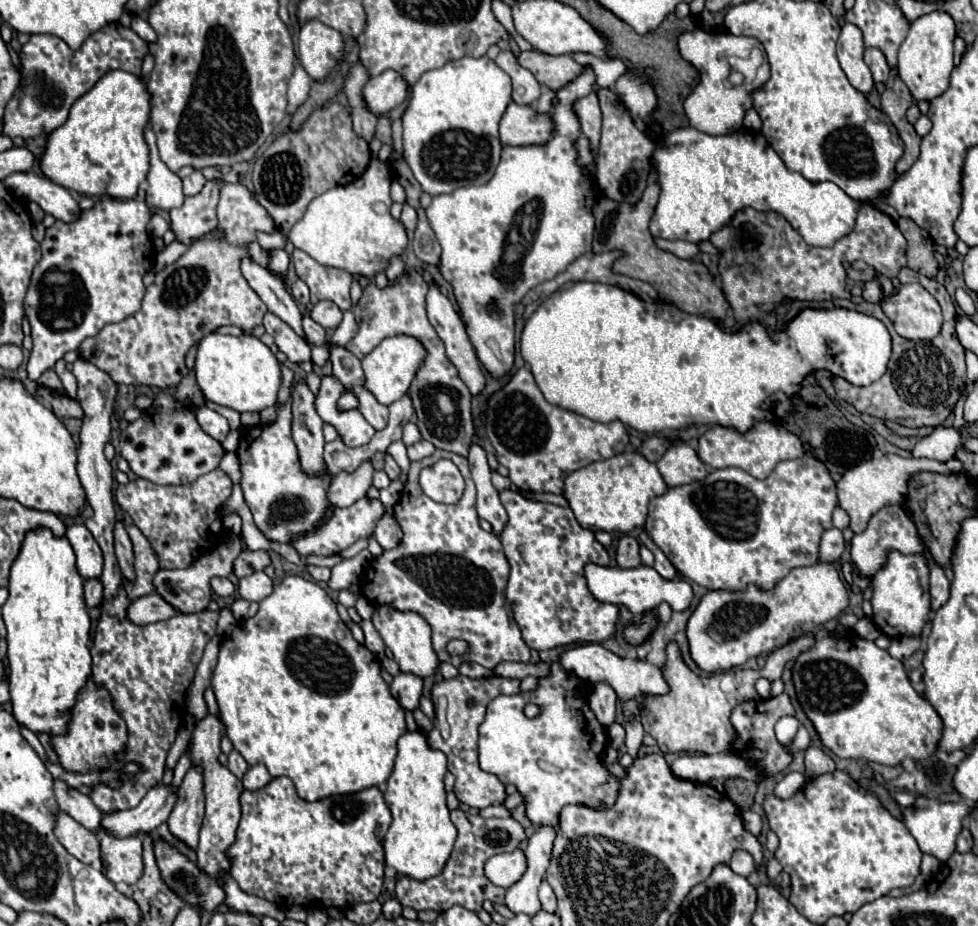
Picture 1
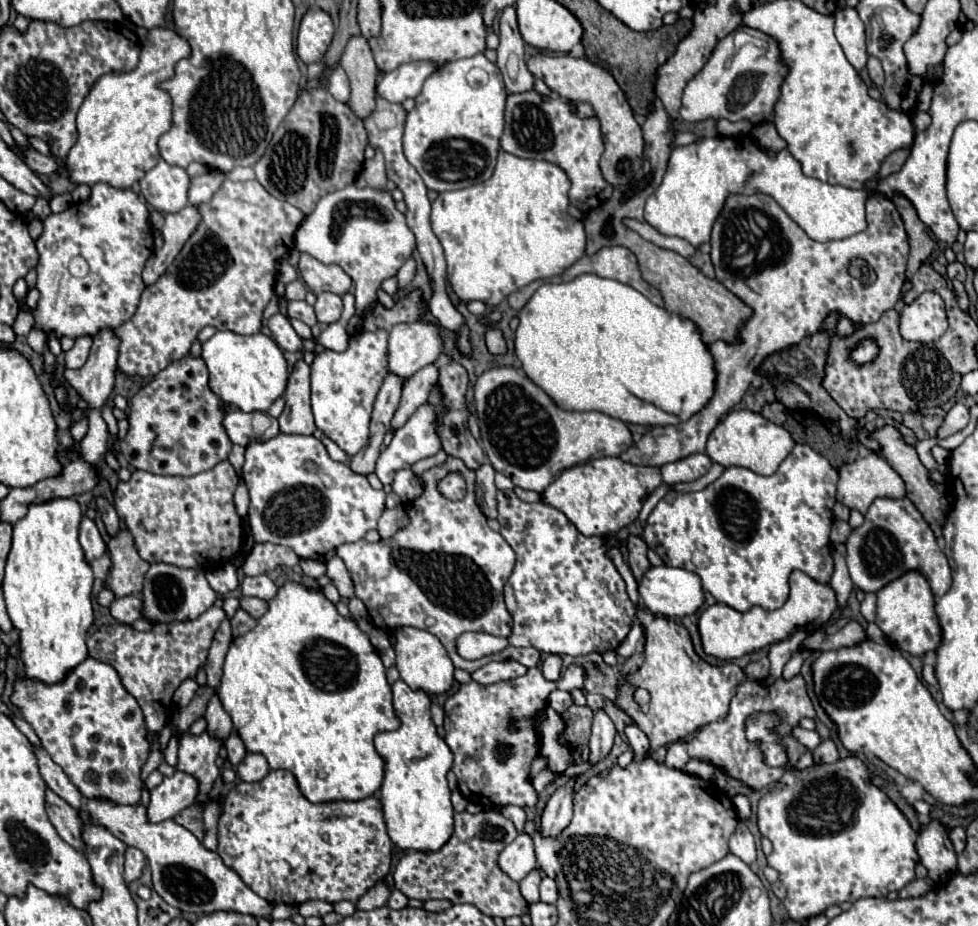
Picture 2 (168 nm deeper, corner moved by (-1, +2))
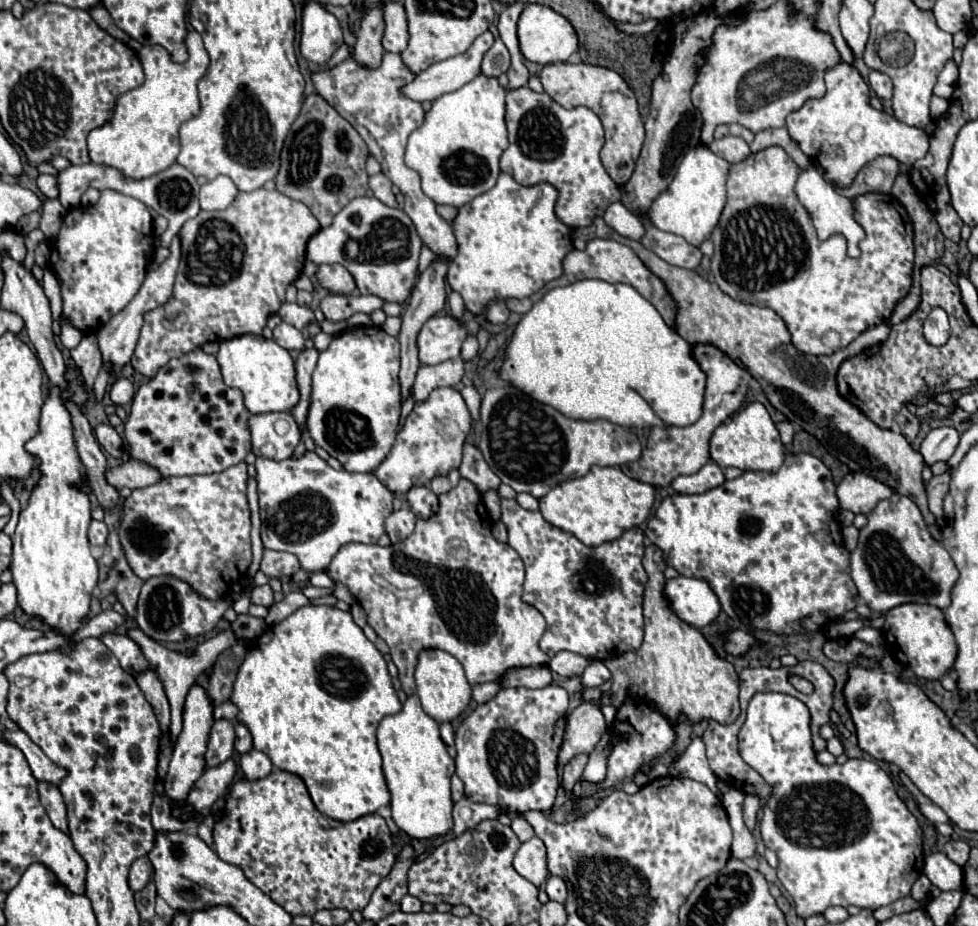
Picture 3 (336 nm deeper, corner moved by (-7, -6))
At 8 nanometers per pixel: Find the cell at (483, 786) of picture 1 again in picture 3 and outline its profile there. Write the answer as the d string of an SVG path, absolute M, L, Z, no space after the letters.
M547 685L543 689L513 687L499 691L491 701L479 705L457 729L455 745L455 773L465 785L465 797L475 803L499 805L511 811L531 811L551 809L557 789L557 753L563 743L567 723L567 691L559 685Z

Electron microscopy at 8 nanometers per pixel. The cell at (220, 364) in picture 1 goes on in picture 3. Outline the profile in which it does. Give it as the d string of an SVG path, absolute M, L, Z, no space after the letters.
M241 335L235 339L221 341L217 361L221 365L225 383L243 393L245 405L253 415L271 411L291 411L297 405L299 389L295 381L293 359L289 351L279 347L273 339L257 335Z

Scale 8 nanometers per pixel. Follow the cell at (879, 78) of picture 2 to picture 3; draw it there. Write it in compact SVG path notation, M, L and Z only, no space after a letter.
M871 71L869 73L869 87L877 93L879 99L891 99L893 93L893 83L885 73L879 71Z

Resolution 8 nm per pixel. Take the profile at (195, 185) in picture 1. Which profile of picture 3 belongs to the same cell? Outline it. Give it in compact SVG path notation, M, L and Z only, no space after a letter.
M215 177L213 181L207 181L201 187L201 209L205 211L217 211L217 209L227 209L231 205L231 201L237 195L237 187L229 177Z

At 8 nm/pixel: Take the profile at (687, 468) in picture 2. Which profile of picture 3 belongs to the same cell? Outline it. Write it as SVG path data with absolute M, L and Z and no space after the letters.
M709 461L709 463L703 465L697 473L677 477L677 479L671 483L671 487L673 487L677 493L705 493L705 491L709 491L709 489L713 489L713 487L719 487L723 481L725 481L723 469L721 469L717 463Z

